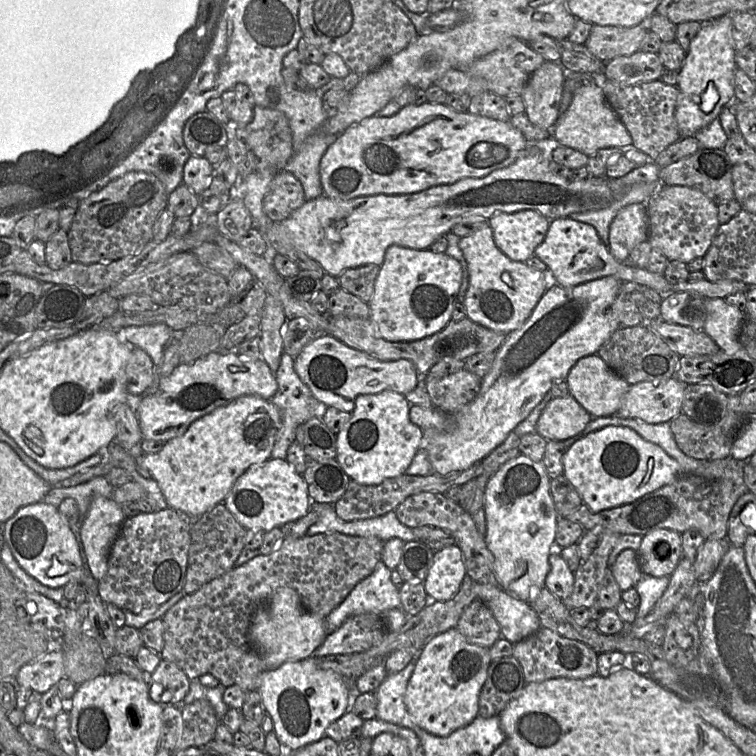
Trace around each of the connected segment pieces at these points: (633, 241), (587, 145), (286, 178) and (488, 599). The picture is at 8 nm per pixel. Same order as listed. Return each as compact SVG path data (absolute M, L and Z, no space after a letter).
M636 203L622 208L610 225L609 252L619 262L628 262L630 252L643 241L648 241L648 216L646 205Z
M602 82L585 83L574 92L568 109L552 129L552 138L555 144L573 148L589 157L602 148L625 149L632 145L630 133L606 100Z
M282 170L270 183L263 200L263 210L272 221L280 223L305 201L300 181L291 172Z
M476 582L475 592L477 599L484 602L490 608L500 626L501 636L507 639L509 642L516 644L540 629L541 624L539 617L528 602L512 596L500 586Z

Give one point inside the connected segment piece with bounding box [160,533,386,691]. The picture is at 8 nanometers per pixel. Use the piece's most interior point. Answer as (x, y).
(205, 632)

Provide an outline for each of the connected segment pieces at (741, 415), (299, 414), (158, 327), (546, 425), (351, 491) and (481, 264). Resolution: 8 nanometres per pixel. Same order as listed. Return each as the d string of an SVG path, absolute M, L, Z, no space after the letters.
M731 395L728 397L725 415L716 424L703 425L691 420L683 413L669 423L674 439L684 454L698 460L718 460L730 457L735 437L747 418L748 415L740 403L739 395Z
M283 353L279 368L275 373L278 391L270 401L278 408L282 424L271 452L271 459L286 459L288 448L294 442L297 427L312 417L322 419L327 409L324 403L314 398L310 390L297 375L293 367L294 360L290 355Z
M163 323L145 326L127 326L117 331L117 338L120 342L125 342L142 349L151 358L156 368L156 366L161 365L164 349L174 332L179 331L174 331Z
M570 395L553 398L540 414L536 432L547 441L564 441L580 434L593 417Z
M477 466L463 471L453 471L446 475L432 473L428 476L402 474L385 480L379 485L363 485L349 479L349 484L342 497L334 504L339 518L344 521L363 520L379 517L394 511L406 498L420 492L444 493L453 486L461 486L477 476Z
M487 221L482 228L460 238L459 248L468 267L468 289L463 304L467 318L505 335L517 330L546 292L543 273L502 253L494 242L493 231Z

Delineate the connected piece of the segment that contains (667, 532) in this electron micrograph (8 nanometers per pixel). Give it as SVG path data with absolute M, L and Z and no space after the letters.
M657 529L643 536L638 562L644 574L670 576L683 556L681 534L670 529Z

